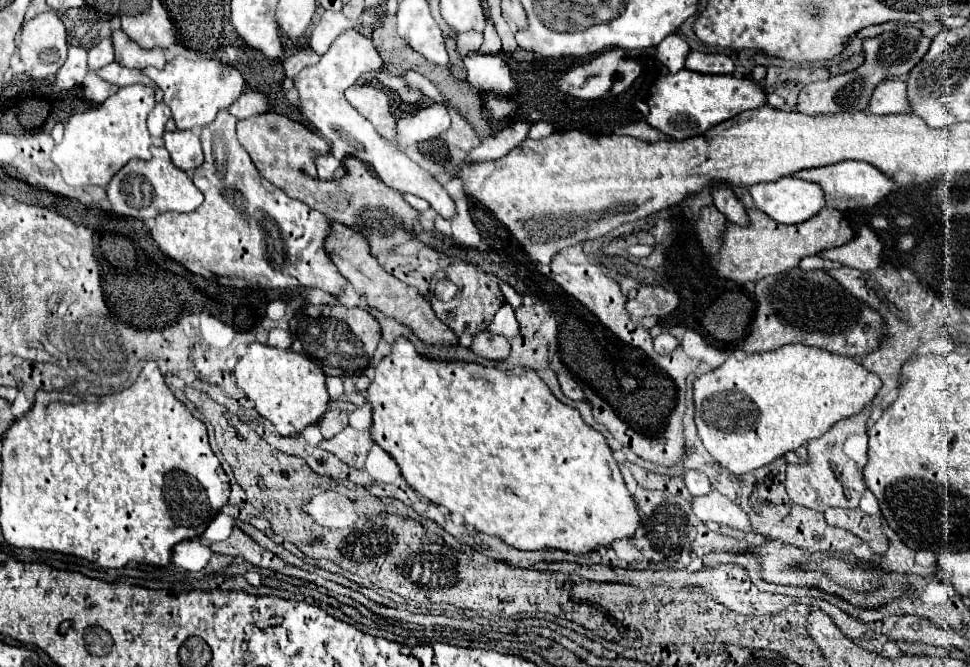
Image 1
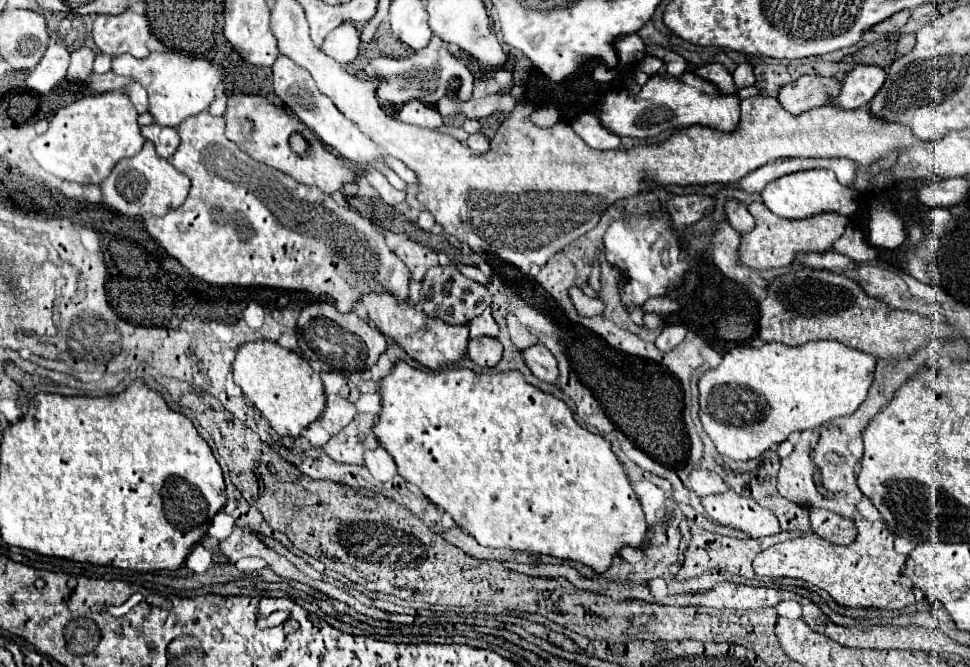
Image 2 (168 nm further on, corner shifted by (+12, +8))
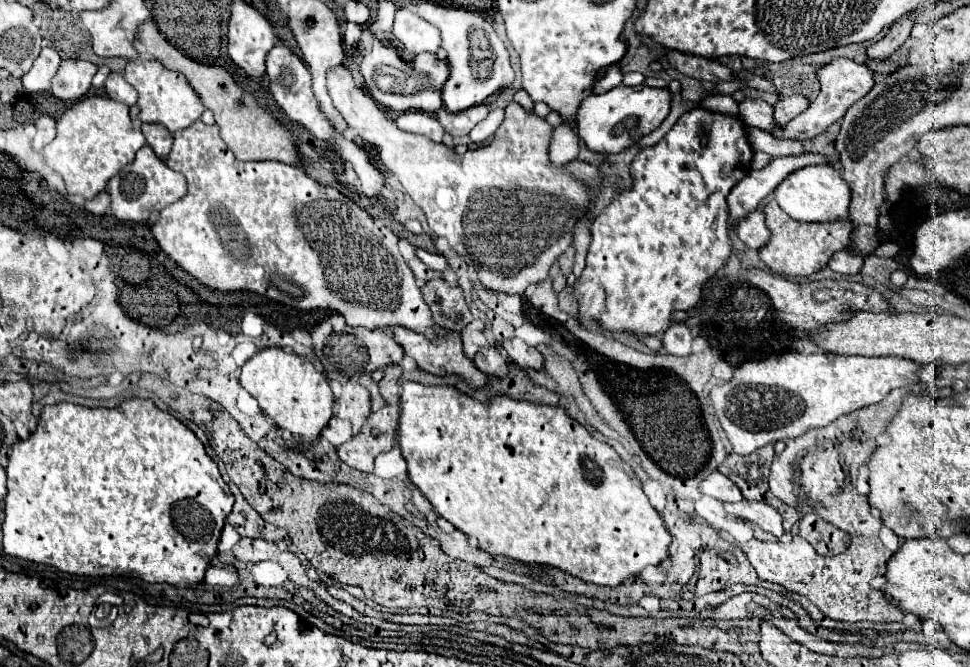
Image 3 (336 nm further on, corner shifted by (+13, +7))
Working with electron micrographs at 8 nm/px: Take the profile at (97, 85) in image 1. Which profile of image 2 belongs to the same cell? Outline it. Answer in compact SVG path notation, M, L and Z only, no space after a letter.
M151 52L143 60L121 54L113 60L113 72L119 76L133 76L147 88L149 112L161 126L179 126L187 116L207 110L215 98L215 88L221 82L221 72L211 62L203 58L185 58L179 52Z

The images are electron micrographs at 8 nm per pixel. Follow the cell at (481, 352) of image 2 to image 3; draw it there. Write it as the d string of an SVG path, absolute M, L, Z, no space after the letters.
M490 347L490 349L480 349L480 353L476 355L474 359L474 365L490 375L490 377L506 377L508 375L508 365L506 365L506 359L498 353L496 347Z

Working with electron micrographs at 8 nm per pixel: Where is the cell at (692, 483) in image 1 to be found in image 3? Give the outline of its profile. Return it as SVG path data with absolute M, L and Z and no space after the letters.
M714 471L712 475L708 475L708 479L700 483L700 491L704 495L710 495L710 497L720 499L720 501L730 501L730 503L736 503L736 501L744 499L740 489L720 471Z

